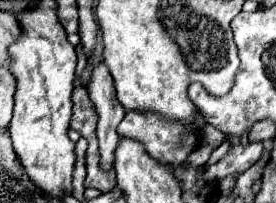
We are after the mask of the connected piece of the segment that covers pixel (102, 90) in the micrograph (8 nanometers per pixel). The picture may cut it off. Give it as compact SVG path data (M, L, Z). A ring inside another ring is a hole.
M98 62L92 68L92 76L88 82L90 100L96 106L96 112L100 116L98 120L98 140L100 140L100 166L104 170L110 170L114 166L114 152L118 146L118 134L116 128L122 122L126 110L116 100L114 92L114 80L106 68L106 64Z

